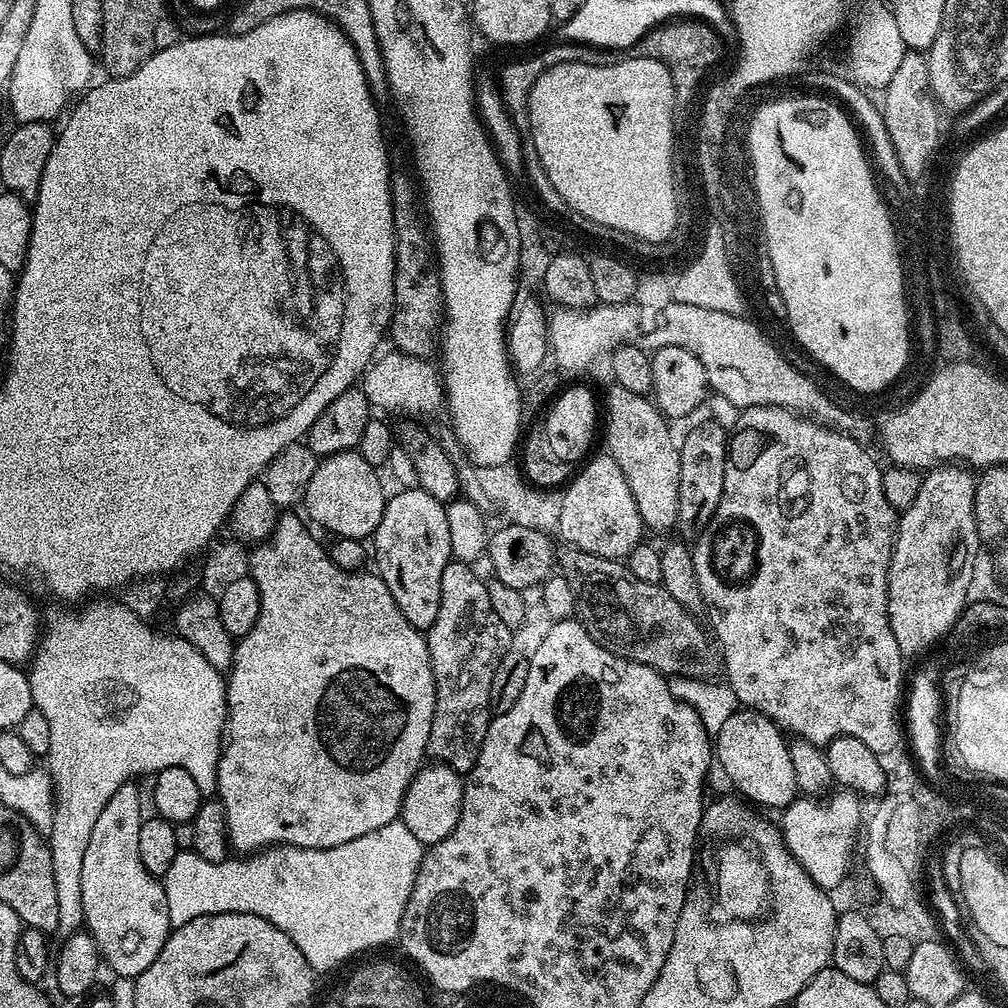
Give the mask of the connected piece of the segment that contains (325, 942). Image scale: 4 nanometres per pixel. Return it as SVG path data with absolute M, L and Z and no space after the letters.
M399 818L370 834L362 834L362 838L354 838L342 846L334 846L333 848L269 846L249 855L247 858L236 858L240 860L228 858L218 864L206 862L206 858L197 856L195 851L184 850L174 858L170 870L162 877L163 883L166 885L166 910L170 916L172 928L181 928L186 922L190 922L199 916L226 914L227 912L241 912L242 914L254 914L258 918L266 918L266 922L270 922L278 930L282 930L282 934L286 934L294 942L294 946L298 946L298 950L302 950L302 954L312 968L313 973L320 974L320 972L328 972L331 968L338 967L343 960L348 960L351 956L366 951L367 948L376 948L379 944L388 944L391 940L393 943L399 937L402 914L406 910L406 902L412 893L412 887L416 881L416 875L420 869L420 863L425 851L425 845L420 844L418 838L414 838L414 834L410 834L410 830L406 830L404 821Z

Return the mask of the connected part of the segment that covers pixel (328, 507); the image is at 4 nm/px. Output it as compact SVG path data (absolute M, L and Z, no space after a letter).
M356 450L323 457L314 470L314 478L310 478L310 486L306 486L302 501L302 508L308 511L307 519L333 532L336 538L363 541L371 537L378 522L382 522L386 503L386 491L376 472L379 472L377 465L366 462Z

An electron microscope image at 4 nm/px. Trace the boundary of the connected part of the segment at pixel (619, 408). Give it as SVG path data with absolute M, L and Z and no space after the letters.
M613 383L608 392L608 425L603 425L604 440L608 443L607 455L618 462L622 474L626 474L626 486L630 486L630 494L634 494L634 502L638 506L640 520L649 533L668 532L677 527L676 515L680 509L680 450L677 441L672 441L669 421L663 412L656 407L648 396L630 394L630 390L621 384Z

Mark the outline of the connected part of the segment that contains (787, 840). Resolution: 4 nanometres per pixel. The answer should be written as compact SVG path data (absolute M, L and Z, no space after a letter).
M836 790L827 798L797 798L783 809L778 827L784 837L784 845L790 854L810 874L815 884L825 890L833 890L844 880L848 863L852 860L852 835L861 831L861 797L847 790Z

